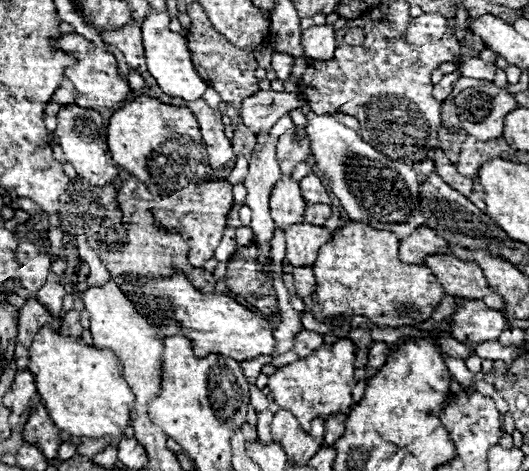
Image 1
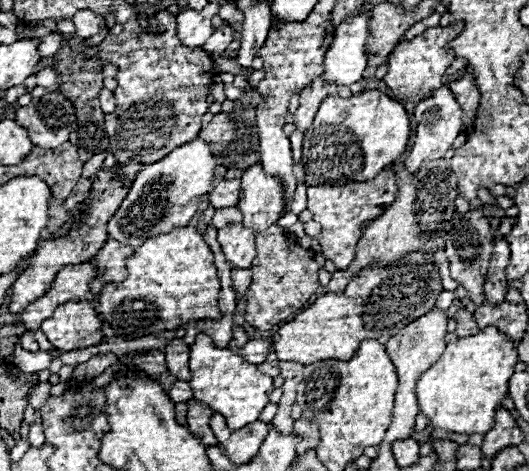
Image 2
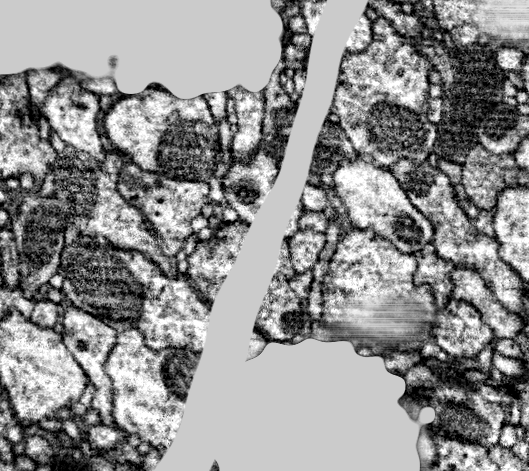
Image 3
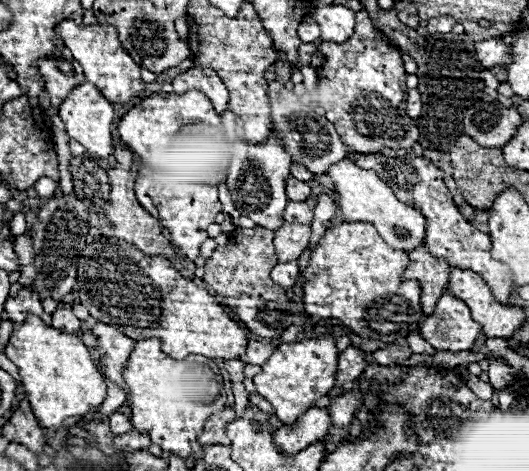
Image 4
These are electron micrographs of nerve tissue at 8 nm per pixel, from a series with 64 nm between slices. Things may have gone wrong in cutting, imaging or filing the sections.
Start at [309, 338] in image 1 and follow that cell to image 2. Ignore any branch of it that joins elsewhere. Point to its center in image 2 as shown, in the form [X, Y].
[254, 352]

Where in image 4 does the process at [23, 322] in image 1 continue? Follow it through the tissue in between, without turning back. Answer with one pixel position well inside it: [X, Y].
[26, 304]

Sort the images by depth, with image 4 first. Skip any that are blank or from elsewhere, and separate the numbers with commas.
4, 3, 2, 1

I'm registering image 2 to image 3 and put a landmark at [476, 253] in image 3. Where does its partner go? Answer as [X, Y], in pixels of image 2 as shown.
[60, 250]

